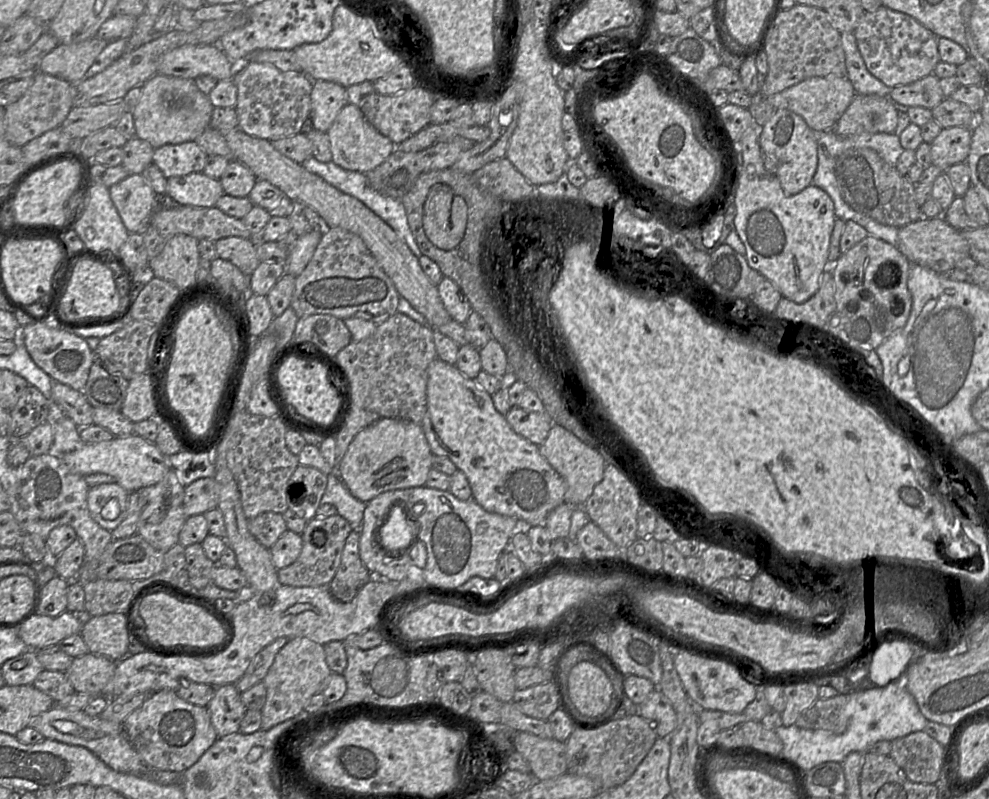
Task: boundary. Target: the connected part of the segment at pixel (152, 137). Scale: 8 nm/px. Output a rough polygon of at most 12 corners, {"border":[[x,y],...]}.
{"border":[[156,73],[132,108],[154,149],[195,141],[214,106],[194,79]]}

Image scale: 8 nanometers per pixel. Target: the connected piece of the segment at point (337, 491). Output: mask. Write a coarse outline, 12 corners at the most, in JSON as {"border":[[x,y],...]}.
{"border":[[327,475],[320,501],[335,506],[360,535],[367,503],[351,495],[337,476]]}

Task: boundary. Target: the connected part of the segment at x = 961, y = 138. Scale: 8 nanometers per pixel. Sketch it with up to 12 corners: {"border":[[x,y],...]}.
{"border":[[972,128],[943,129],[931,163],[946,171],[967,161]]}

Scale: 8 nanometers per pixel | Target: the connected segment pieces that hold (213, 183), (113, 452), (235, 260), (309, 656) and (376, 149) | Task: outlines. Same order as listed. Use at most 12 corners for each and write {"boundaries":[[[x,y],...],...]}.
{"boundaries":[[[204,173],[167,179],[166,194],[179,205],[215,207],[225,194]],[[139,435],[61,454],[71,472],[113,476],[126,491],[160,482],[170,467]],[[241,237],[215,242],[218,258],[251,276],[260,264],[255,243]],[[289,638],[262,680],[261,730],[299,716],[332,671],[324,645]],[[346,104],[327,131],[332,160],[368,173],[396,145]]]}

